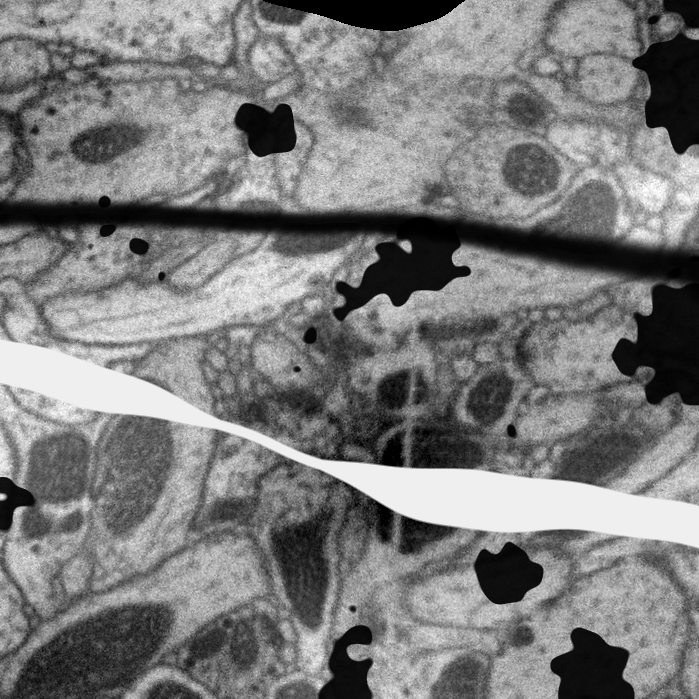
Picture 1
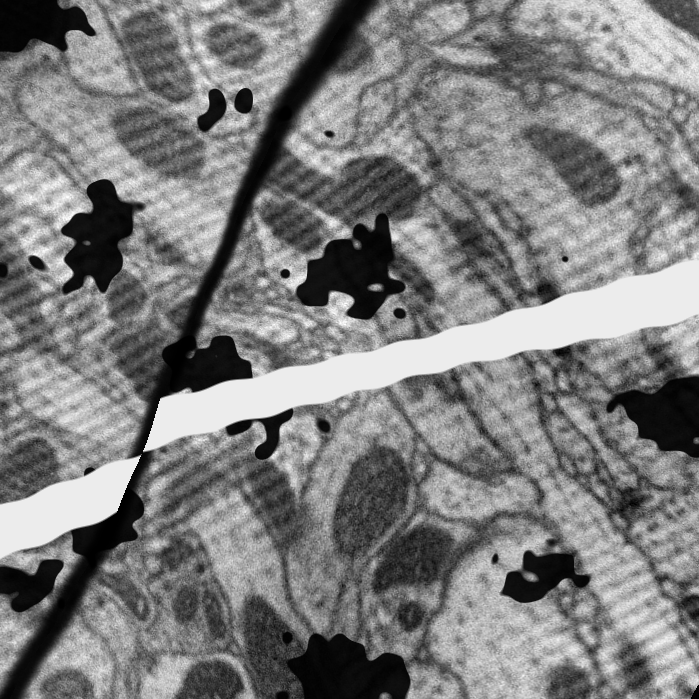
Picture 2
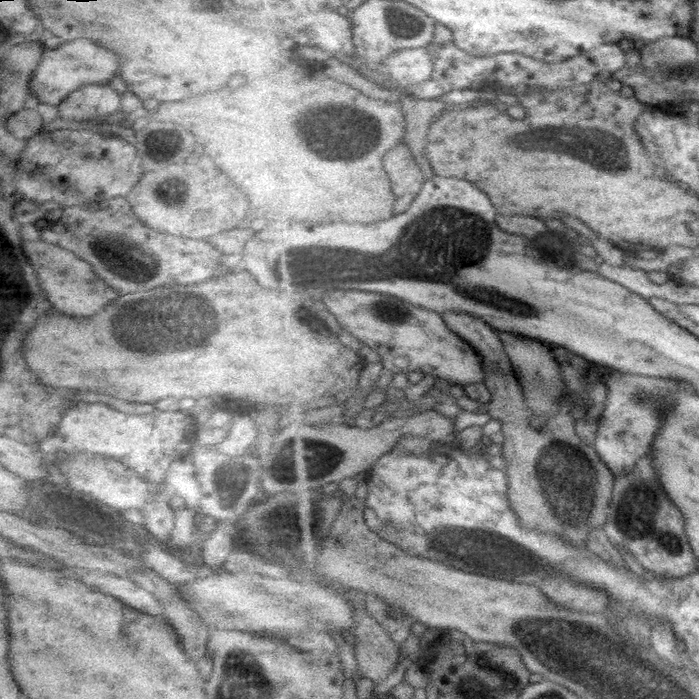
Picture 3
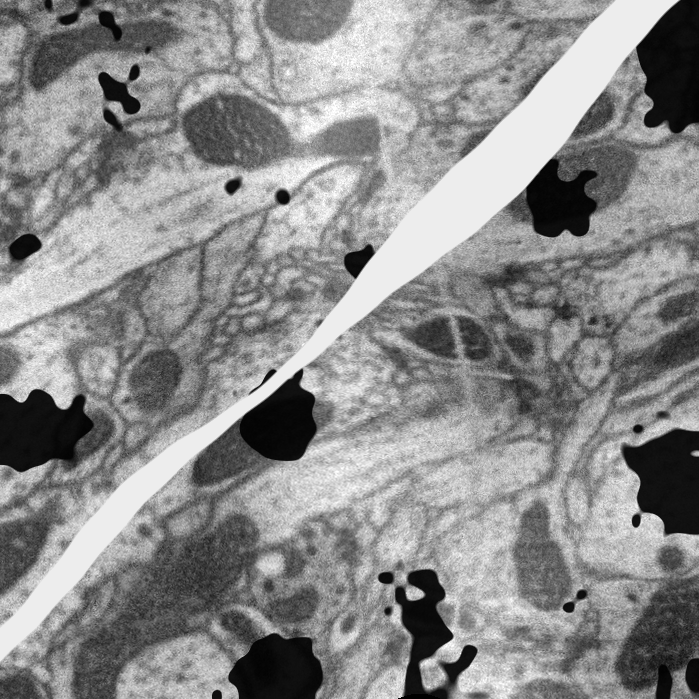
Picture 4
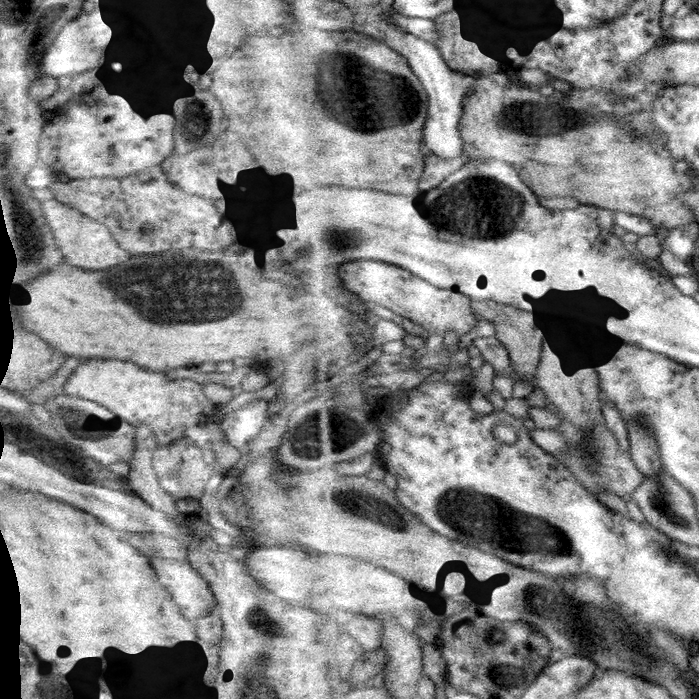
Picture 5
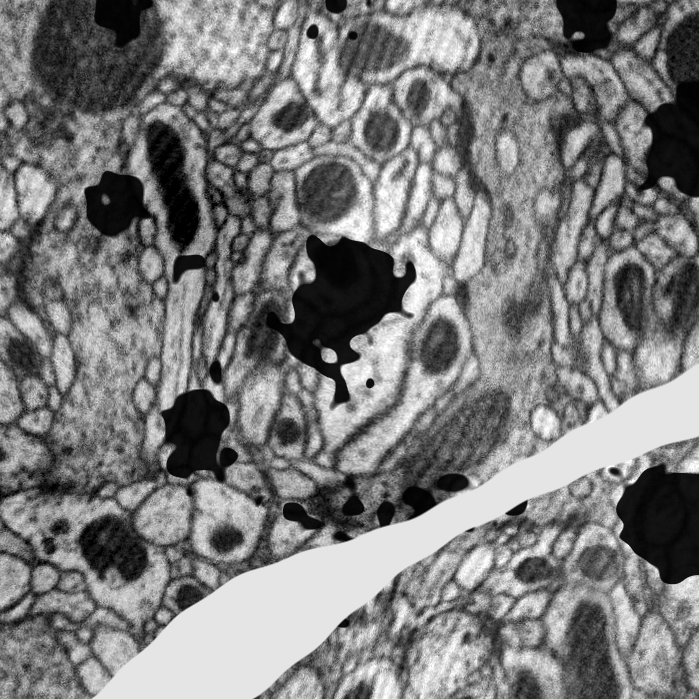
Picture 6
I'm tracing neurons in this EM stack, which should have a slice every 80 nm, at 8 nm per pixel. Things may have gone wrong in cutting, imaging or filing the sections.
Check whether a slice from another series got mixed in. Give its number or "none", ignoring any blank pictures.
6

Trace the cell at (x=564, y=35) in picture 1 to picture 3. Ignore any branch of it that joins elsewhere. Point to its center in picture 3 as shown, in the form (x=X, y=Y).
(x=78, y=62)

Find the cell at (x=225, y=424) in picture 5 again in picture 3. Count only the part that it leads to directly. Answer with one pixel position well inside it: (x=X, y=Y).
(x=237, y=441)

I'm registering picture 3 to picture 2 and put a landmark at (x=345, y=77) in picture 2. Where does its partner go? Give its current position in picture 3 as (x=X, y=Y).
(x=361, y=157)

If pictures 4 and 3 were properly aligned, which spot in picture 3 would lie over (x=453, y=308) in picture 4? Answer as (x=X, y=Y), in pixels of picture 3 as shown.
(x=292, y=428)

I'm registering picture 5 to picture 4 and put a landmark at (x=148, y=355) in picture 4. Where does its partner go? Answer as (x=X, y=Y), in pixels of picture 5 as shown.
(x=594, y=427)

